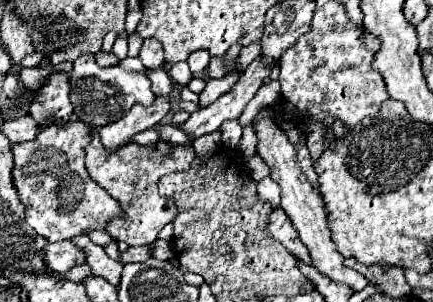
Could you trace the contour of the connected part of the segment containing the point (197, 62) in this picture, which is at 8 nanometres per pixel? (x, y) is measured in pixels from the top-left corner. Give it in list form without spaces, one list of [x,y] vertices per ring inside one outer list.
[[[195,51],[195,53],[187,59],[187,63],[189,63],[189,67],[191,67],[191,73],[199,75],[201,71],[205,71],[209,59],[211,59],[211,55],[209,55],[207,51]]]

